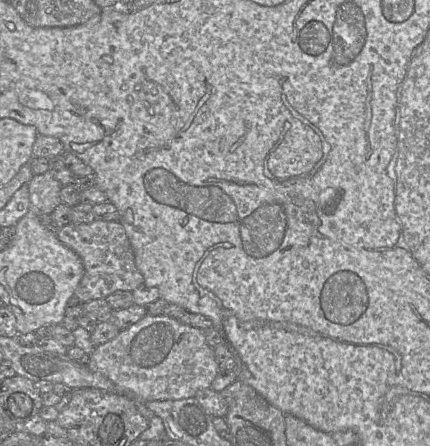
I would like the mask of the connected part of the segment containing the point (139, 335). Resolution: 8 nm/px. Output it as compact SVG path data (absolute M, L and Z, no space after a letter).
M148 314L120 330L112 340L95 347L88 367L110 380L119 394L132 397L138 411L148 420L155 414L145 406L146 402L194 397L198 390L210 388L220 372L204 330L168 316Z

